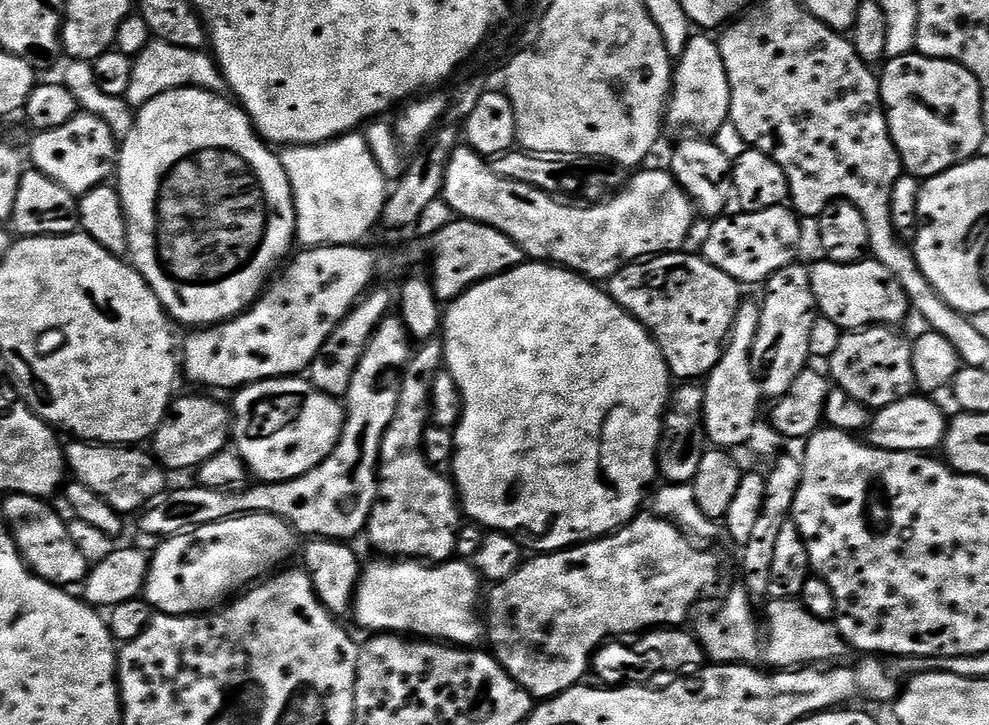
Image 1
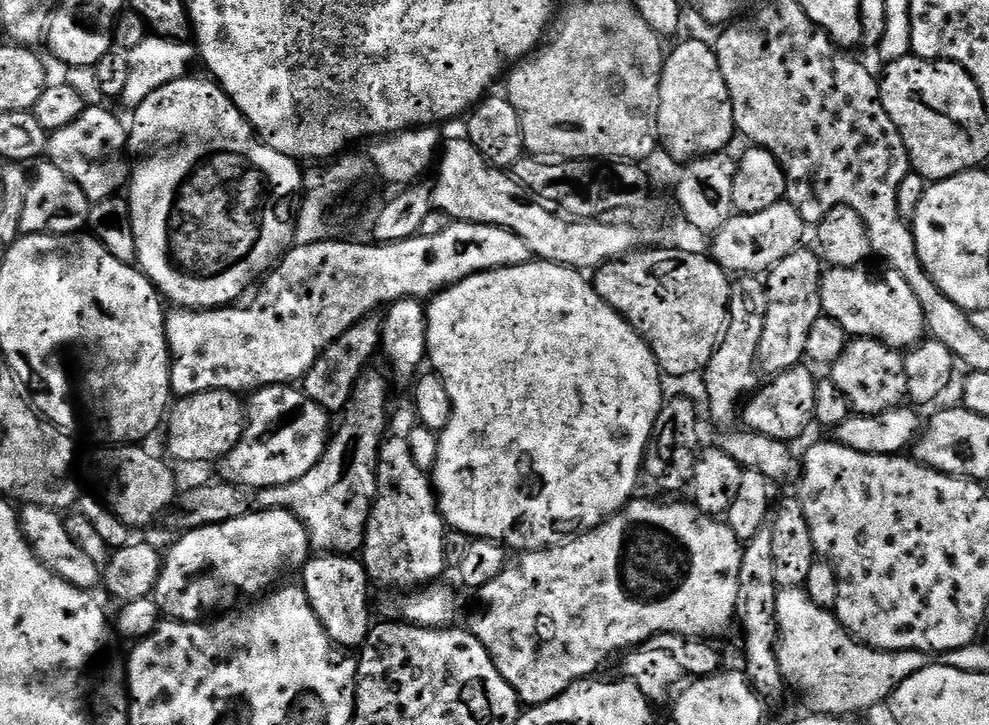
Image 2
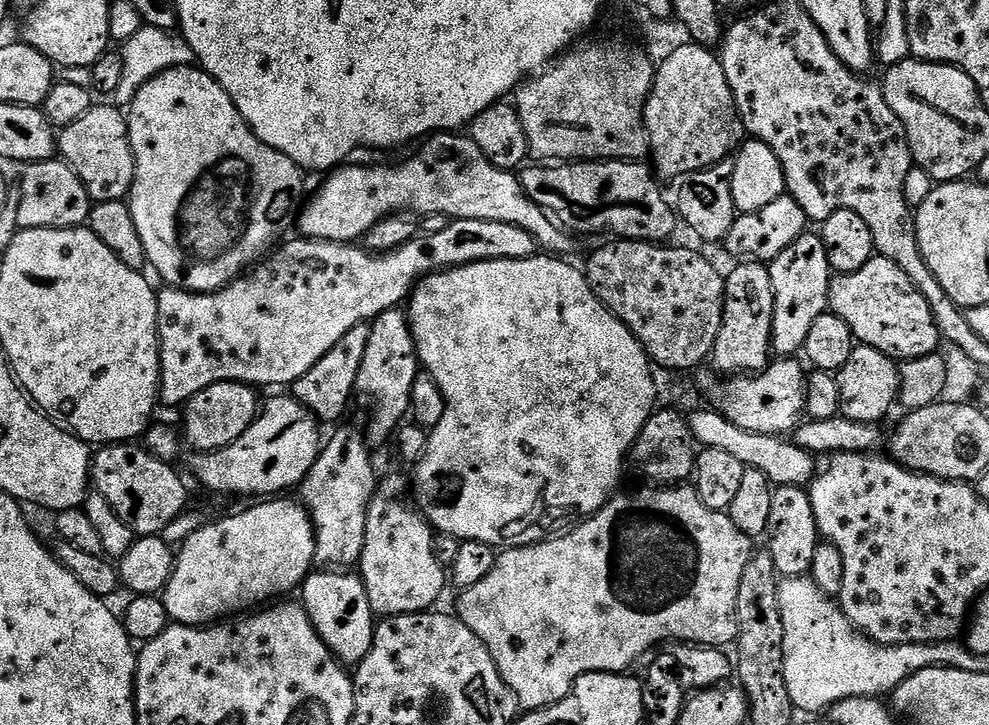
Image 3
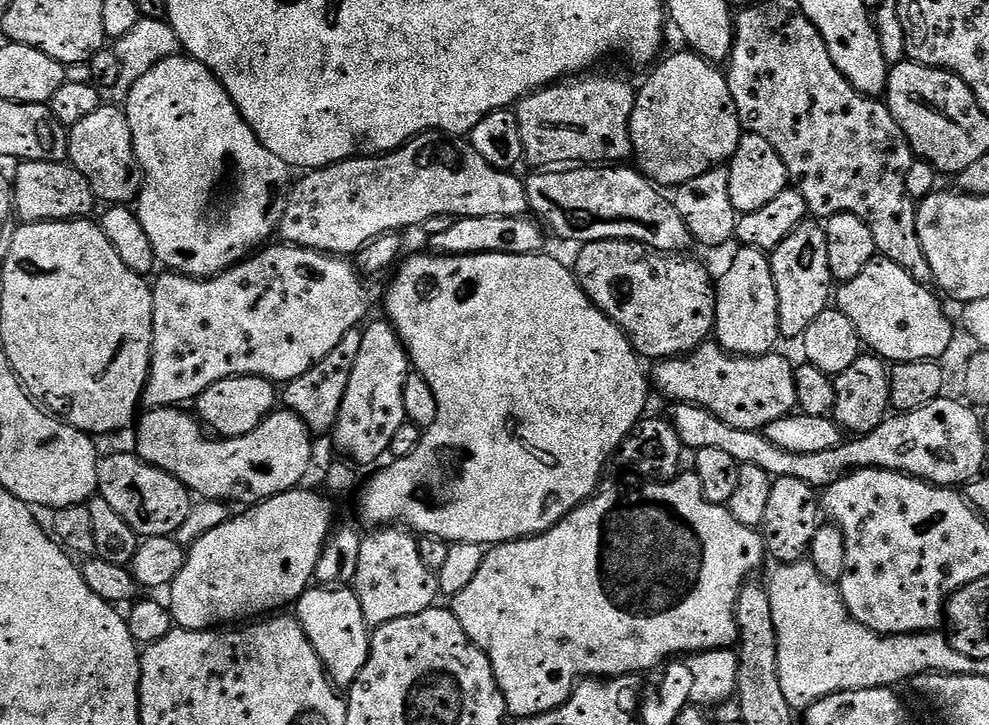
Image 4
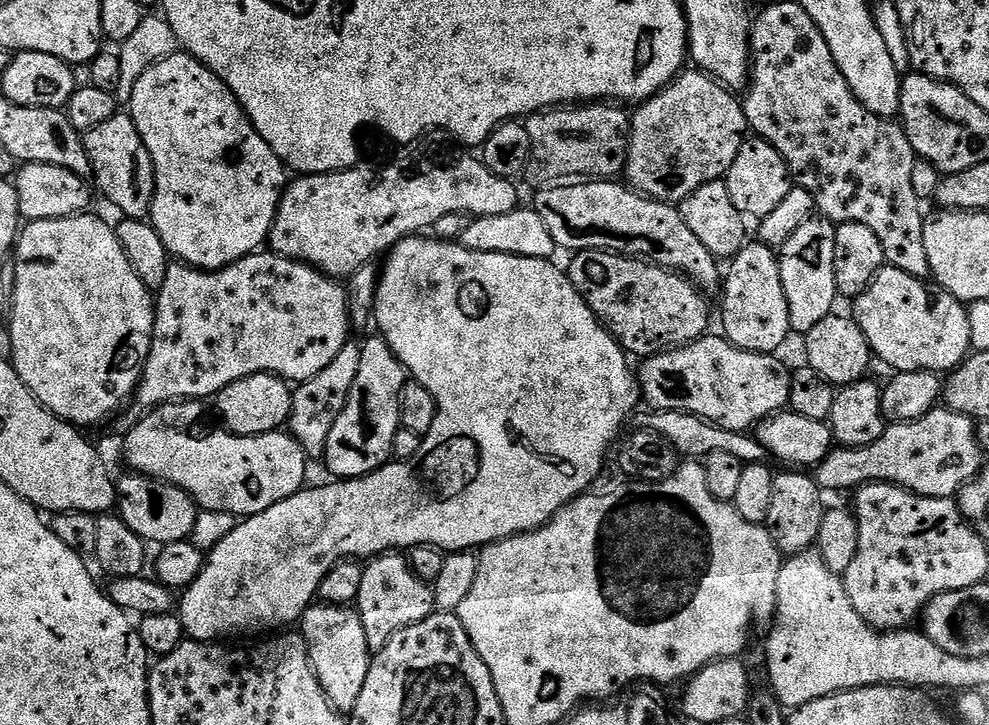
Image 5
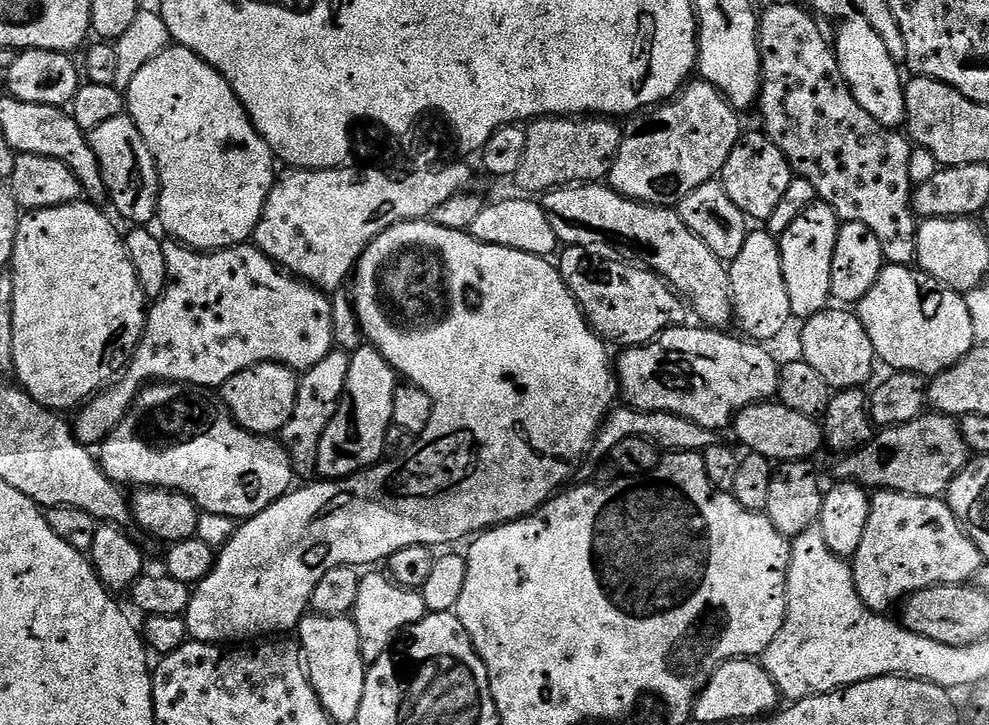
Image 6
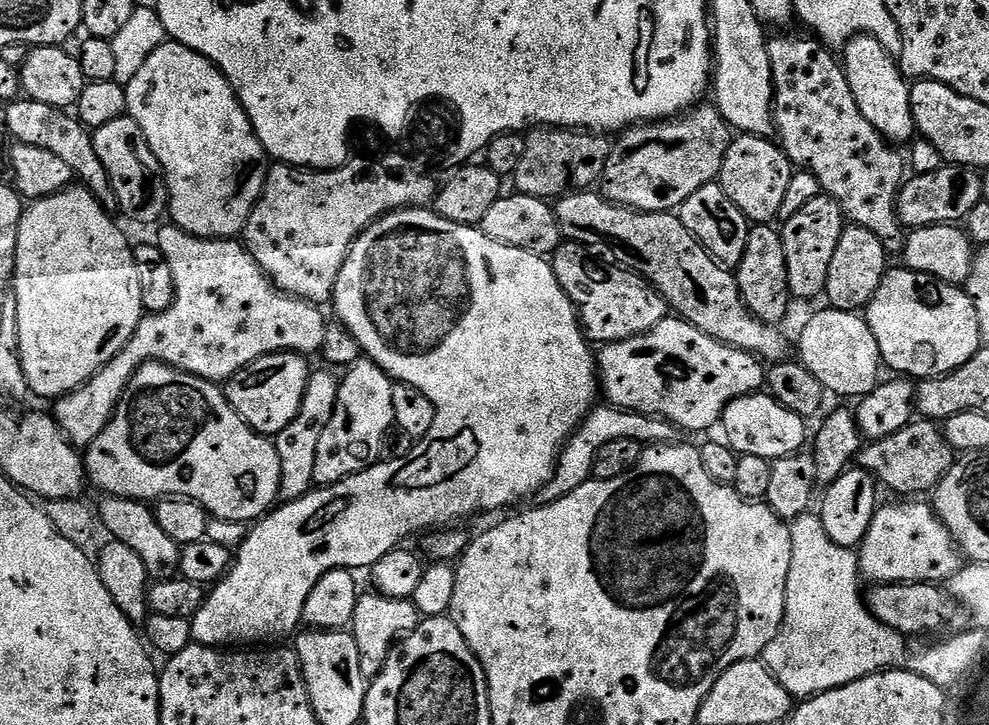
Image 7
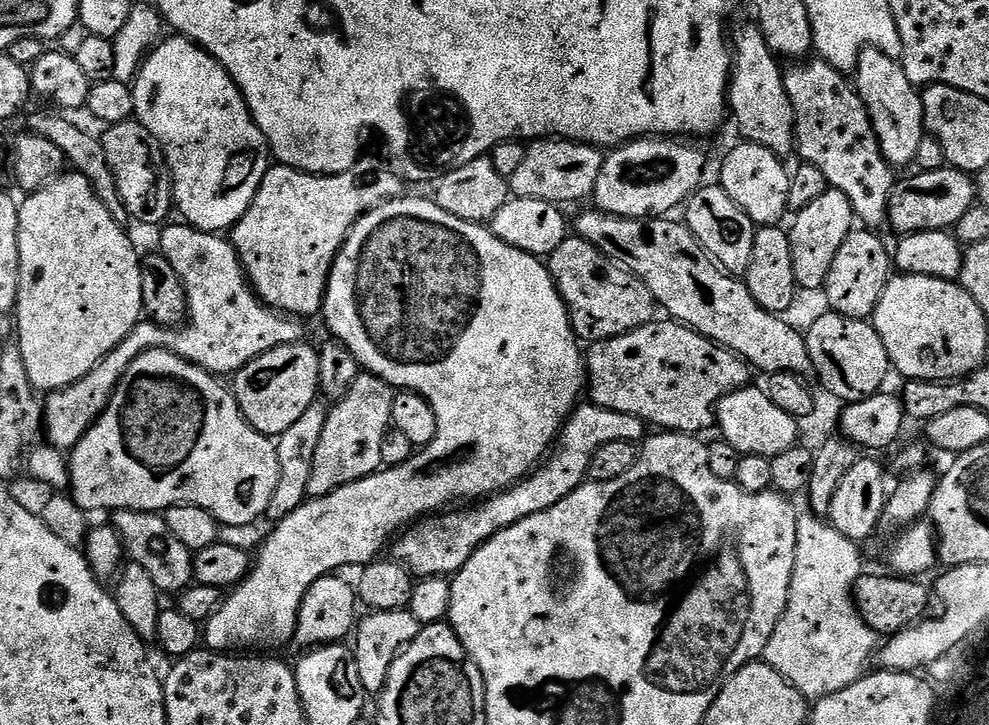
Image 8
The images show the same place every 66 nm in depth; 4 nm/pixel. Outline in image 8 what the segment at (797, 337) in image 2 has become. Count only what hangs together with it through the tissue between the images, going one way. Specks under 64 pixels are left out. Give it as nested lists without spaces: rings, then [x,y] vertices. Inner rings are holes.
[[[828,188],[826,194],[822,194],[814,202],[810,202],[810,206],[806,206],[801,212],[795,213],[794,219],[796,221],[793,222],[792,228],[790,227],[788,237],[790,238],[790,258],[794,258],[794,278],[797,289],[804,291],[805,288],[808,292],[819,293],[830,274],[830,266],[834,266],[834,254],[838,254],[838,250],[842,250],[842,242],[846,242],[848,235],[854,231],[850,198],[846,198],[846,194],[842,194],[842,190]]]

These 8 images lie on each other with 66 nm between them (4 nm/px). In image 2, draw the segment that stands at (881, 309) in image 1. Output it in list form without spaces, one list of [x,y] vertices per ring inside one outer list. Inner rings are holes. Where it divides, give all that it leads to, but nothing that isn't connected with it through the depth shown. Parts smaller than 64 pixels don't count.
[[[829,267],[820,278],[823,315],[834,318],[834,322],[838,322],[838,326],[842,326],[842,330],[852,338],[869,336],[901,350],[919,344],[926,336],[924,315],[922,306],[918,306],[918,297],[914,295],[914,290],[910,290],[910,282],[906,282],[906,278],[893,268],[872,267]]]

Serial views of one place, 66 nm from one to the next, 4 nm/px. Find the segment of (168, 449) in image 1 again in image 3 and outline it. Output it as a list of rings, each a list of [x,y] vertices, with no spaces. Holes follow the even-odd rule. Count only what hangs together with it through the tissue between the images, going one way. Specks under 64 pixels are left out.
[[[218,382],[214,386],[206,386],[198,394],[194,394],[183,405],[184,436],[188,444],[200,454],[216,452],[219,448],[230,446],[246,434],[246,430],[256,421],[258,415],[258,400],[256,404],[257,389],[251,384],[238,382]]]

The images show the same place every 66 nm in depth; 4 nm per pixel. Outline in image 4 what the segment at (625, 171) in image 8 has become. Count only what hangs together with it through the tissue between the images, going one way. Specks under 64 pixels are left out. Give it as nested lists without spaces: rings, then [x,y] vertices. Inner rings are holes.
[[[691,50],[683,51],[676,52],[673,56],[665,55],[651,69],[652,77],[644,85],[639,85],[628,127],[632,135],[635,167],[645,178],[664,190],[675,190],[681,184],[690,182],[690,178],[698,178],[711,168],[727,165],[734,150],[738,150],[742,135],[740,115],[730,94],[727,75],[721,69],[719,72],[716,69],[719,67],[713,61],[704,60]]]

